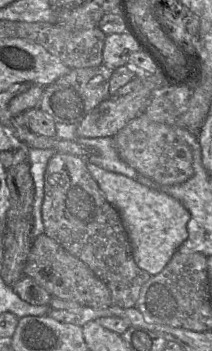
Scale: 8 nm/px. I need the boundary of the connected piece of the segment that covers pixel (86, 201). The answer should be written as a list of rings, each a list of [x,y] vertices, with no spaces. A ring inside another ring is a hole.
[[[56,153],[50,159],[44,176],[42,220],[44,234],[56,241],[71,255],[84,262],[107,285],[116,306],[122,308],[136,307],[141,288],[152,275],[139,268],[136,264],[132,245],[121,216],[116,208],[106,200],[97,182],[89,173],[85,159],[63,153]]]

